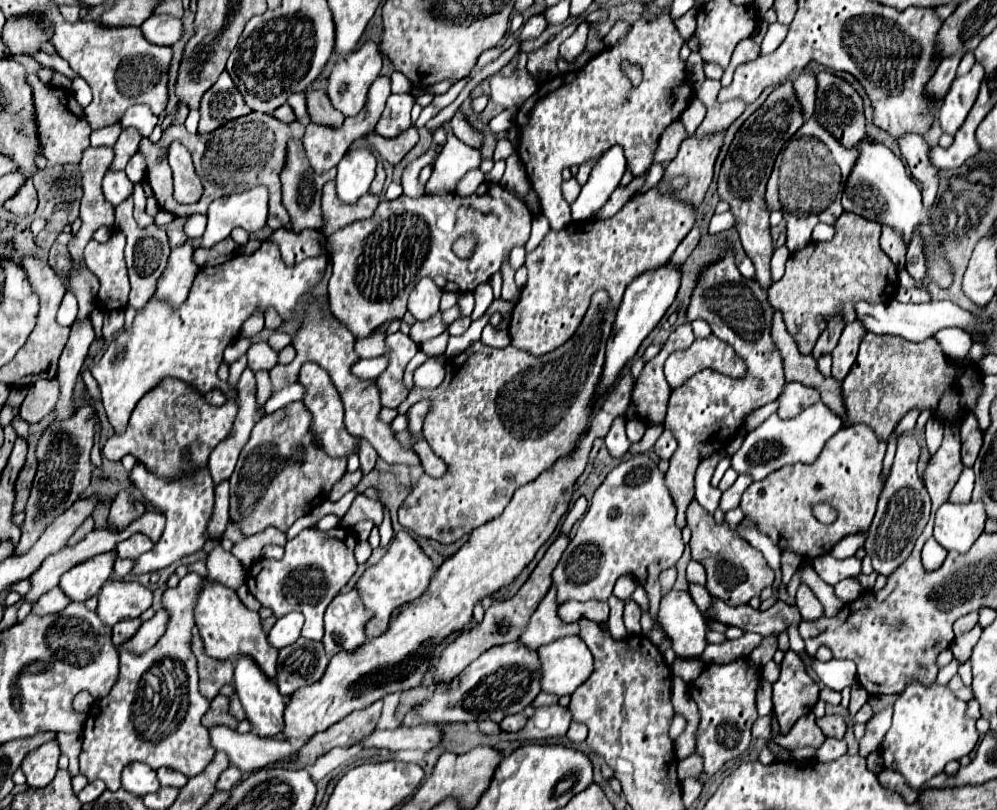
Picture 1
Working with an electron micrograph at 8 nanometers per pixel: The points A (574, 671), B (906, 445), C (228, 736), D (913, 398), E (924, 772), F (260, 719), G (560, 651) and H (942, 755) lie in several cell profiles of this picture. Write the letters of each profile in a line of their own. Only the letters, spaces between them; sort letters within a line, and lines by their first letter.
A G
B
C
D
E H
F

